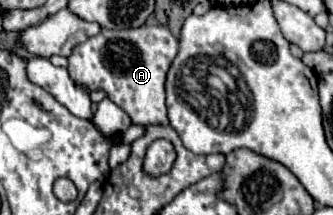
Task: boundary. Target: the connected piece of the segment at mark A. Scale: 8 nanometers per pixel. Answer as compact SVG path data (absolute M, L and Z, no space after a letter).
M142 25L138 29L106 31L100 29L96 37L86 39L68 57L68 71L72 79L86 85L90 91L104 89L114 103L118 103L138 125L168 125L166 123L166 71L178 53L178 39L168 27Z

